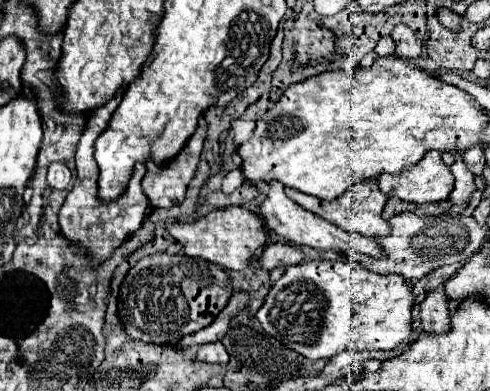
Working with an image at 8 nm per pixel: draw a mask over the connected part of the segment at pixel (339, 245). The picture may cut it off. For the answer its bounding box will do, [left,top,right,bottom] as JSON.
[260,181,384,259]

